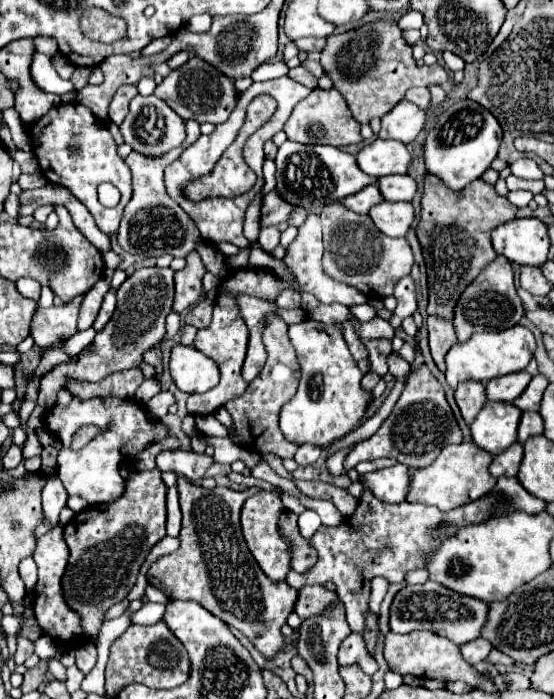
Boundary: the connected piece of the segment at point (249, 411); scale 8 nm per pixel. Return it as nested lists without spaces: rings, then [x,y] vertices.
[[[270,313],[264,319],[264,347],[268,351],[268,361],[264,365],[264,369],[260,371],[260,375],[248,385],[248,389],[228,401],[224,405],[224,409],[230,413],[232,421],[234,421],[234,431],[228,435],[232,439],[232,443],[242,445],[248,451],[254,453],[274,453],[274,455],[294,455],[298,445],[288,443],[278,427],[278,417],[280,417],[280,409],[284,407],[284,403],[288,403],[294,395],[296,395],[296,387],[300,381],[300,367],[298,367],[298,359],[294,353],[294,347],[288,339],[288,325],[282,321],[282,317],[278,313]]]

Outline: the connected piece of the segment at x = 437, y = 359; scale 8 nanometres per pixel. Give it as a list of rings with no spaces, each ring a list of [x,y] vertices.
[[[428,317],[426,319],[428,325],[428,335],[430,335],[430,351],[432,351],[432,359],[436,363],[436,367],[444,373],[446,365],[444,365],[444,355],[448,353],[448,349],[452,345],[458,345],[456,333],[452,323],[448,325],[448,321],[438,319],[438,317]]]

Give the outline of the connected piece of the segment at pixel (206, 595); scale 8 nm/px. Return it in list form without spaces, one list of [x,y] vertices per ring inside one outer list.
[[[180,475],[176,487],[182,507],[182,543],[176,553],[160,557],[150,567],[150,585],[160,589],[168,599],[198,601],[204,609],[212,611],[212,615],[240,629],[266,659],[274,659],[284,645],[280,627],[294,611],[298,591],[288,587],[286,581],[268,579],[242,537],[240,509],[248,497],[262,489],[250,487],[246,491],[234,491],[220,485],[204,489]]]

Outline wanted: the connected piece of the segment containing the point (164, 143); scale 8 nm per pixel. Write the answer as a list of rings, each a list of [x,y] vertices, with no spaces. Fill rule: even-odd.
[[[136,95],[132,101],[130,101],[130,113],[128,117],[124,119],[124,123],[120,125],[120,131],[122,131],[122,137],[124,137],[124,143],[128,143],[132,147],[132,151],[144,155],[144,157],[160,157],[164,153],[168,153],[170,149],[174,147],[180,147],[184,143],[184,137],[186,137],[186,129],[184,129],[184,119],[174,113],[164,101],[160,101],[158,97],[150,95],[150,97],[142,97],[142,95]],[[144,105],[152,105],[158,109],[160,115],[164,115],[166,119],[166,127],[164,127],[164,135],[160,139],[158,145],[146,145],[142,143],[136,135],[134,135],[134,115],[138,115],[142,111]]]

